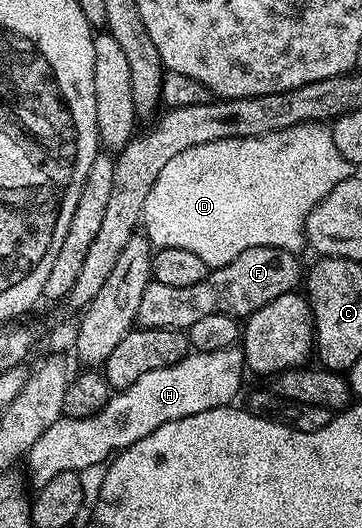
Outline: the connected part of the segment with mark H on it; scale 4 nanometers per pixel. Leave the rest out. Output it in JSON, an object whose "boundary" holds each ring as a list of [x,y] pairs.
{"boundary":[[[234,346],[223,350],[211,350],[210,352],[190,351],[178,364],[172,364],[159,370],[151,370],[139,378],[131,386],[120,389],[114,393],[101,411],[97,411],[91,418],[71,419],[60,417],[32,444],[25,455],[27,470],[34,489],[39,489],[47,484],[55,474],[70,471],[80,471],[85,467],[91,467],[97,463],[104,463],[111,455],[125,448],[130,448],[139,438],[147,438],[159,426],[167,422],[175,422],[187,418],[191,414],[203,414],[203,410],[215,410],[232,405],[241,388],[241,379],[247,376],[245,367],[245,353],[240,347]]]}

